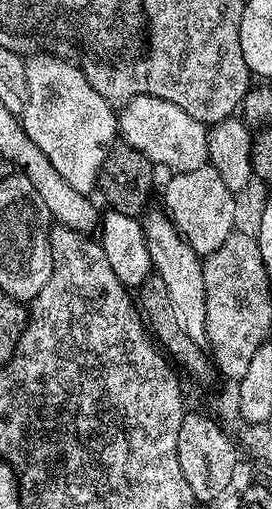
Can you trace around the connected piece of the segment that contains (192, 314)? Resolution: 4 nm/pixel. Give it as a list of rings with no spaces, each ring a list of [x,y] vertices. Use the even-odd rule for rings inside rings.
[[[164,212],[153,213],[144,218],[145,238],[149,240],[149,250],[153,256],[153,273],[163,279],[171,298],[171,308],[175,311],[175,320],[179,327],[191,335],[195,342],[204,342],[207,338],[207,291],[203,283],[203,261],[184,237],[177,232],[173,222]]]

